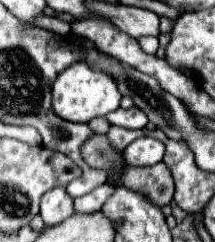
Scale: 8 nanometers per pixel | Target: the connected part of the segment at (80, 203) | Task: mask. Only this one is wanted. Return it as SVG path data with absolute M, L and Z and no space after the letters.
M101 185L97 187L95 191L83 195L83 197L77 197L75 199L75 211L77 213L97 213L101 209L101 205L105 203L107 195L111 195L111 185Z

